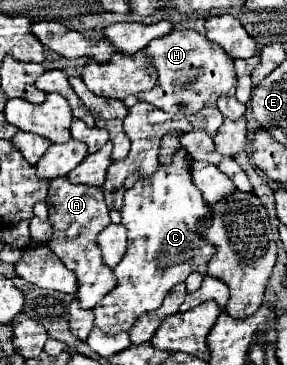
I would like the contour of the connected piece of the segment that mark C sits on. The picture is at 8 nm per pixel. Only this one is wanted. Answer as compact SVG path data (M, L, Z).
M180 147L174 153L170 165L162 165L162 169L158 169L154 175L138 179L134 183L134 187L124 193L124 205L120 209L120 215L122 215L122 225L128 229L128 249L126 249L122 261L114 269L118 285L92 309L94 325L98 329L102 329L104 333L128 331L142 313L156 311L162 305L166 293L174 285L186 281L186 277L190 273L198 271L202 275L208 275L206 267L208 267L208 261L212 259L212 255L216 253L216 249L210 241L206 241L200 235L198 225L204 223L208 227L212 221L212 211L210 211L210 205L204 201L202 193L196 189L196 185L192 181L190 167L192 167L192 157L188 155L188 151L184 147Z

